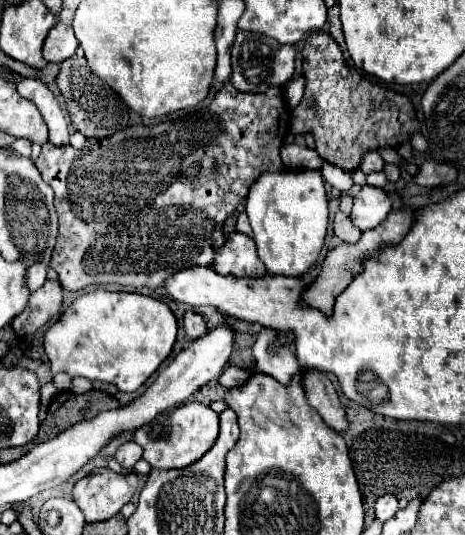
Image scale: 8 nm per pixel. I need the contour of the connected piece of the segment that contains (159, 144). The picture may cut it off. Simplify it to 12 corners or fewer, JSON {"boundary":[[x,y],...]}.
{"boundary":[[280,87],[42,145],[60,285],[212,265],[280,171]]}

